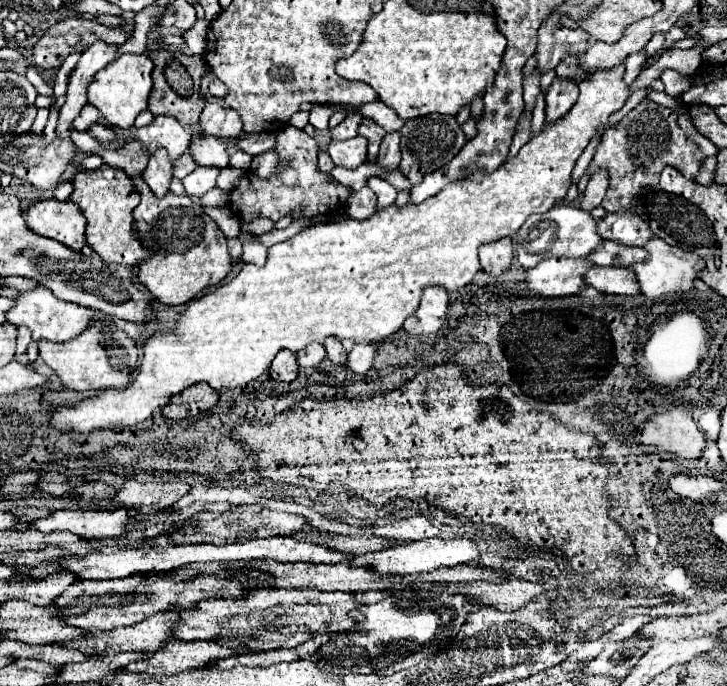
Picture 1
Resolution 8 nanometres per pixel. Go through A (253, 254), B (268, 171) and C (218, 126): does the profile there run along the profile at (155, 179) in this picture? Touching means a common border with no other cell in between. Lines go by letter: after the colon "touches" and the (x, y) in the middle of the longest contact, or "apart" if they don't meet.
A: apart
B: apart
C: apart

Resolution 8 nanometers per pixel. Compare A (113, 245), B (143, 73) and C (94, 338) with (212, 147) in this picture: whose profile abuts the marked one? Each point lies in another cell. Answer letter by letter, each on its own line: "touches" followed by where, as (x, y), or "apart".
A: apart
B: apart
C: apart

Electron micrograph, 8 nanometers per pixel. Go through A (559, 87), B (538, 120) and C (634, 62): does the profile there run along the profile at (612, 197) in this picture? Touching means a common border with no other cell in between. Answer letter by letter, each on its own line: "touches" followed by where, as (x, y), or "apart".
A: apart
B: apart
C: apart

